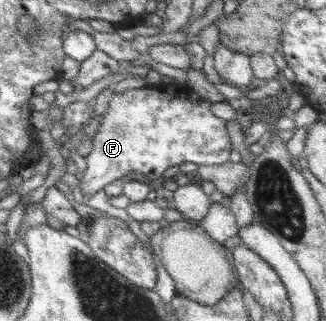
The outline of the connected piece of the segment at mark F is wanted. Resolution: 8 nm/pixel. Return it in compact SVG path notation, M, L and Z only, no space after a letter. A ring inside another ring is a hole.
M154 82L142 88L128 88L118 96L113 94L107 105L107 110L102 113L102 120L98 131L92 139L90 152L84 158L86 170L82 173L77 186L77 198L81 201L92 197L104 185L114 179L126 179L126 174L134 171L141 173L148 179L162 176L168 167L180 163L194 163L197 166L220 165L228 160L231 151L228 132L224 127L225 121L217 118L210 112L208 100L198 100L197 95L187 85L177 85L169 82L162 84Z

